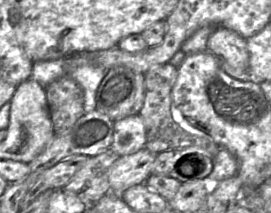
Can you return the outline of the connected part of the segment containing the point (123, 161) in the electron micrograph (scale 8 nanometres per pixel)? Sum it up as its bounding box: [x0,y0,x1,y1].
[109,147,156,195]

